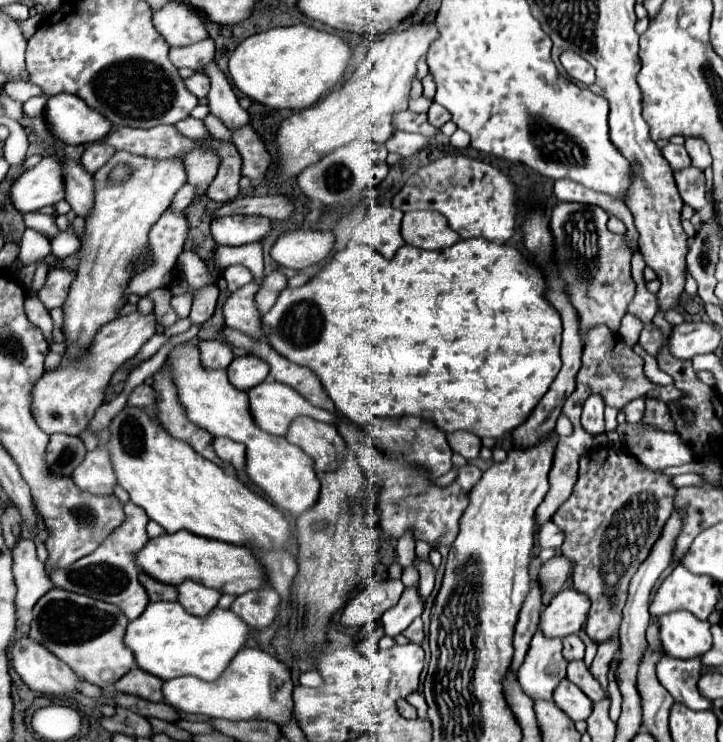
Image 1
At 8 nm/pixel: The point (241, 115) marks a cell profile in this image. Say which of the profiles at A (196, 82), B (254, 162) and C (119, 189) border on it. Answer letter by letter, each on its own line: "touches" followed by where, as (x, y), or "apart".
A: touches (210, 82)
B: touches (241, 128)
C: apart

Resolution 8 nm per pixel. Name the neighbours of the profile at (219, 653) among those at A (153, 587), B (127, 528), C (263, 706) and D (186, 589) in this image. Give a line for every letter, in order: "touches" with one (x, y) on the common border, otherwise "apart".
A: touches (164, 600)
B: touches (140, 613)
C: touches (201, 678)
D: touches (193, 614)

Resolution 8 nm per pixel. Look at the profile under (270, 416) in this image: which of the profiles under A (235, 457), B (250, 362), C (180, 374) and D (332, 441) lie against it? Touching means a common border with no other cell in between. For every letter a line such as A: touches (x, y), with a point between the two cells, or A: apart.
A: apart
B: touches (257, 384)
C: touches (254, 421)
D: touches (312, 418)

